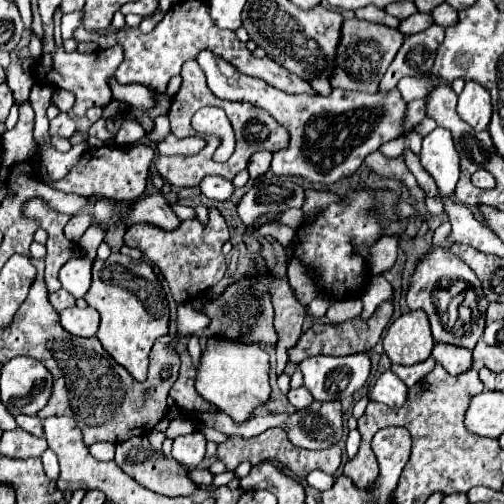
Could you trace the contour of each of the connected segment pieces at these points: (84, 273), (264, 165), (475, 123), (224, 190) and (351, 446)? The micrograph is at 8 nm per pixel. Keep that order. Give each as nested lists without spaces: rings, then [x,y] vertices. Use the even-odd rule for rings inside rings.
[[[87,257],[67,261],[59,271],[59,281],[73,297],[83,297],[91,285],[91,261]]]
[[[259,151],[259,153],[255,153],[251,157],[251,161],[249,161],[249,175],[251,175],[251,179],[257,179],[259,175],[265,175],[269,171],[271,157],[273,157],[271,151]]]
[[[467,81],[465,89],[459,95],[457,113],[475,131],[487,129],[487,125],[491,121],[491,97],[483,89],[483,85],[479,85],[475,81]]]
[[[209,175],[201,181],[201,191],[205,197],[213,199],[213,201],[227,201],[231,195],[233,195],[233,183],[223,179],[223,177],[217,177],[217,175]]]
[[[351,429],[351,431],[349,431],[349,437],[347,437],[347,457],[349,457],[349,459],[357,453],[359,443],[361,443],[361,433],[359,433],[357,429]]]

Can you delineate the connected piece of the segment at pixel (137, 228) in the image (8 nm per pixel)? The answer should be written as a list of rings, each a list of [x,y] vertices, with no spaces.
[[[209,209],[209,225],[207,227],[201,225],[197,219],[191,219],[191,221],[183,221],[175,231],[163,231],[153,225],[131,225],[125,231],[125,245],[139,249],[151,263],[155,263],[159,267],[159,271],[163,273],[165,281],[171,287],[175,301],[193,301],[199,295],[205,295],[207,289],[213,287],[217,281],[221,281],[221,277],[225,273],[225,255],[223,255],[221,247],[227,241],[229,241],[229,229],[217,209]]]

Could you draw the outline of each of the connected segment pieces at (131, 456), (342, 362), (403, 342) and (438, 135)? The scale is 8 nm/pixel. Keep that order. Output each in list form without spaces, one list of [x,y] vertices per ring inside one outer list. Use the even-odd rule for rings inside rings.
[[[145,435],[143,437],[131,437],[123,443],[119,443],[117,453],[115,453],[115,461],[129,477],[133,477],[139,485],[143,485],[155,493],[161,493],[167,497],[181,497],[181,495],[197,495],[203,491],[189,477],[189,469],[185,465],[181,467],[177,461],[171,461],[171,457],[165,457],[161,451],[155,451]]]
[[[355,353],[347,357],[331,357],[331,355],[317,355],[309,357],[307,361],[299,363],[299,369],[305,379],[305,387],[311,391],[311,395],[317,401],[335,401],[335,399],[347,399],[353,397],[369,379],[371,371],[371,359],[367,353]]]
[[[409,311],[395,319],[383,337],[383,349],[391,363],[415,365],[431,355],[435,341],[423,311]]]
[[[437,127],[423,137],[419,161],[437,183],[437,197],[426,199],[427,213],[441,215],[445,213],[445,209],[441,209],[445,207],[445,199],[453,195],[459,179],[459,155],[455,151],[451,133],[443,127]]]

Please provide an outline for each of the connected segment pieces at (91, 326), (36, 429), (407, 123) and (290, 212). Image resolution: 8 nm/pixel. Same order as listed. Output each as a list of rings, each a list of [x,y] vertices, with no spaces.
[[[71,307],[71,309],[63,309],[59,313],[59,317],[61,317],[61,327],[65,331],[69,331],[71,335],[93,337],[97,333],[97,327],[99,327],[99,311],[97,309]]]
[[[19,415],[19,417],[15,417],[15,421],[27,433],[33,433],[35,437],[43,437],[43,423],[37,415],[31,415],[31,417],[29,415]]]
[[[415,99],[411,103],[407,103],[407,109],[405,109],[405,117],[403,117],[403,137],[407,137],[413,127],[425,117],[425,101],[423,99]]]
[[[291,208],[281,213],[277,220],[278,223],[297,230],[304,222],[304,214],[302,209]]]

